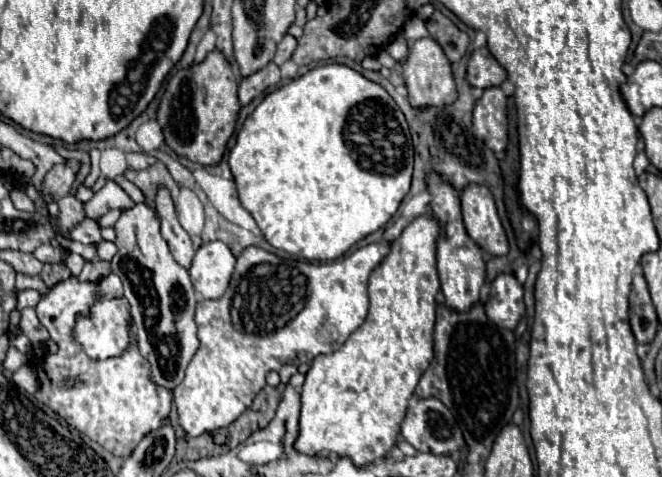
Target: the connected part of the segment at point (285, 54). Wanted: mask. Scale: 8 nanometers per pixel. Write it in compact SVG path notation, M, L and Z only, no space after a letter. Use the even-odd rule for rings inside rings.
M285 35L285 37L281 39L281 43L279 43L279 47L277 47L277 55L275 55L273 61L275 61L277 65L283 65L283 63L293 55L295 47L297 47L297 41L295 41L291 35Z

